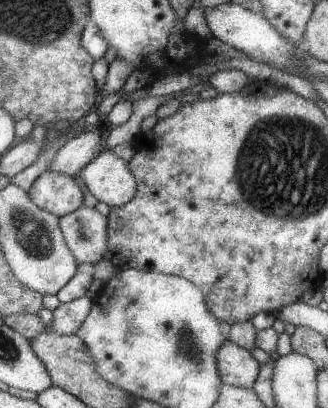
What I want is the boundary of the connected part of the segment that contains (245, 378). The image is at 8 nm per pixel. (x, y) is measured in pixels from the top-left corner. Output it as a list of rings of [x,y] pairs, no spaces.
[[[230,340],[218,349],[217,365],[224,384],[249,388],[253,388],[261,370],[261,364],[249,350]]]

